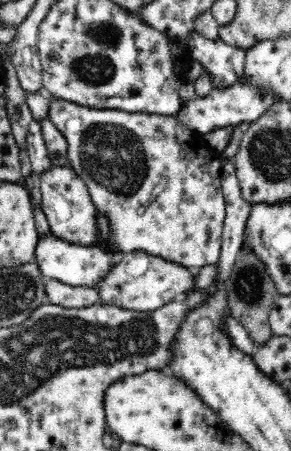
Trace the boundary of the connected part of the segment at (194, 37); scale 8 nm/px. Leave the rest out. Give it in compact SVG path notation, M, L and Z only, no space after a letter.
M196 30L182 41L192 60L199 61L206 68L206 75L212 77L214 86L229 86L243 77L246 50L218 40L206 39Z

